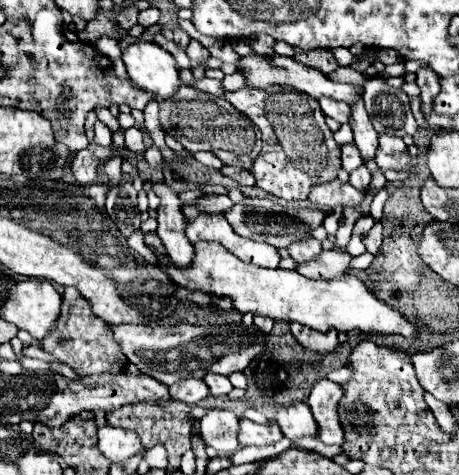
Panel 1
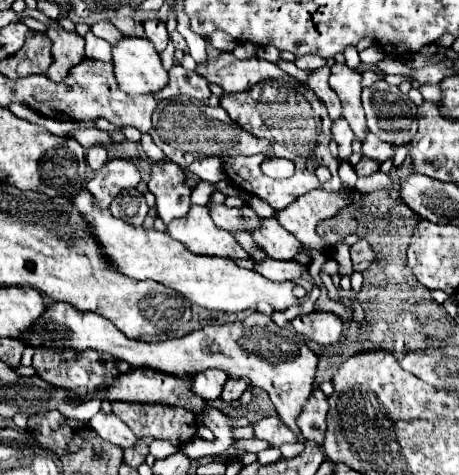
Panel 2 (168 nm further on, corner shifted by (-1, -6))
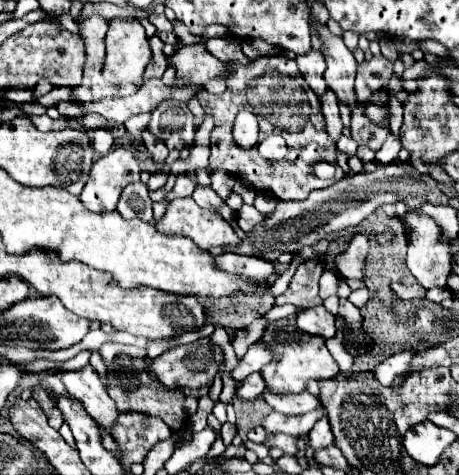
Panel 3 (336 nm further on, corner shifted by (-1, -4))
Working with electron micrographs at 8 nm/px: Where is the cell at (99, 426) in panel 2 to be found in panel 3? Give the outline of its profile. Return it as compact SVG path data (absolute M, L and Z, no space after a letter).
M86 364L74 372L62 372L62 382L70 394L82 400L86 412L110 432L116 422L118 410L92 364Z

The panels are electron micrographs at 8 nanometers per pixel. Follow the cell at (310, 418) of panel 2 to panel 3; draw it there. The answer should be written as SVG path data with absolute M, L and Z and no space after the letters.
M264 390L262 398L280 414L286 414L286 416L298 416L298 414L304 414L304 412L312 412L316 408L320 408L320 400L314 398L312 394L308 394L306 390L304 392L298 392L298 394L274 394L270 390Z

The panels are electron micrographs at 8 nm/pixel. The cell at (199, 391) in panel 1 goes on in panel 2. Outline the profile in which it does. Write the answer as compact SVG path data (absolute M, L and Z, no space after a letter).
M204 370L192 378L192 392L206 402L220 398L220 390L228 376L222 370Z

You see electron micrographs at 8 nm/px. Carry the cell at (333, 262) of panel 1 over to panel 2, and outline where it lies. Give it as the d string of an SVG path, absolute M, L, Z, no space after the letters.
M266 258L266 260L258 262L256 272L264 274L266 278L272 278L272 280L296 280L302 274L308 274L308 266L306 264L300 264L296 260L280 262L280 260Z

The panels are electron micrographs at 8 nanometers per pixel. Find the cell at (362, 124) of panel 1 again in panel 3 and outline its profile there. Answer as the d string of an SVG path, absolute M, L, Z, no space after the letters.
M310 16L310 22L316 28L316 36L322 42L322 50L324 50L324 58L326 58L326 72L324 72L324 80L328 84L328 88L332 88L336 92L336 96L346 102L350 108L356 106L356 94L354 94L354 76L356 76L356 60L352 56L352 52L346 48L342 36L334 36L328 26L316 22Z

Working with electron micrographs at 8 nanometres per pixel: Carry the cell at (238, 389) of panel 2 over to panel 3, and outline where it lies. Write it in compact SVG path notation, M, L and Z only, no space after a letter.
M256 372L256 374L248 376L248 378L242 382L242 386L238 388L238 392L236 392L236 394L238 394L240 398L252 400L252 398L260 396L264 390L266 390L266 382L262 380L262 374L260 374L260 372Z

